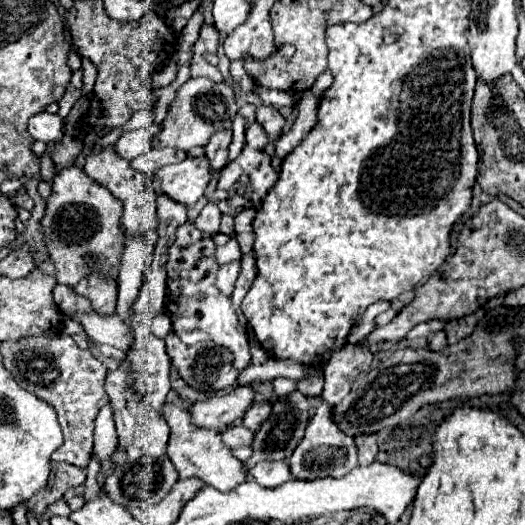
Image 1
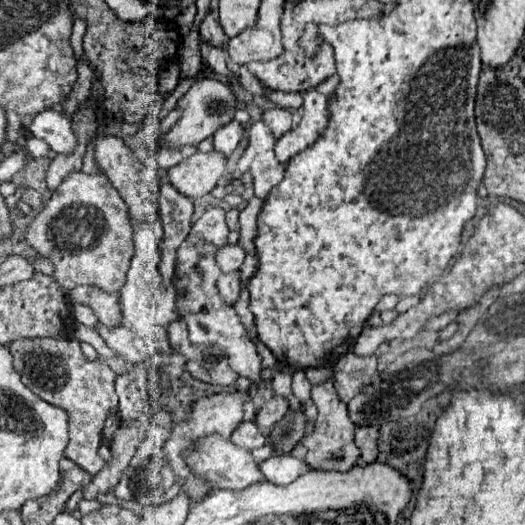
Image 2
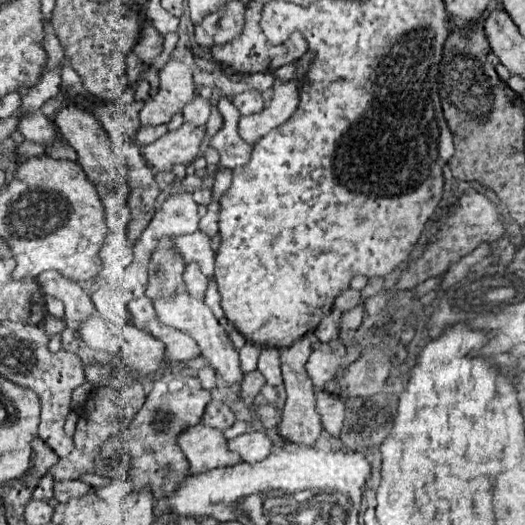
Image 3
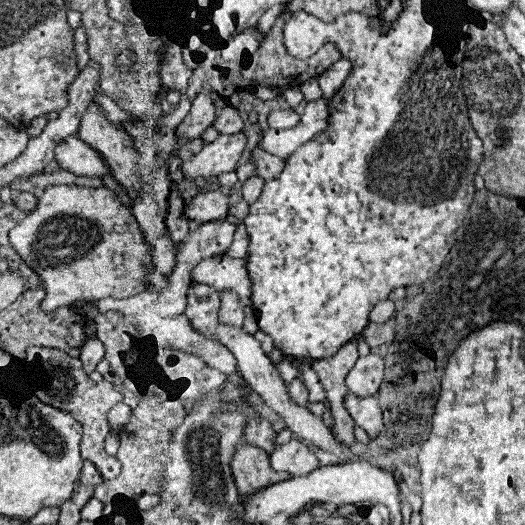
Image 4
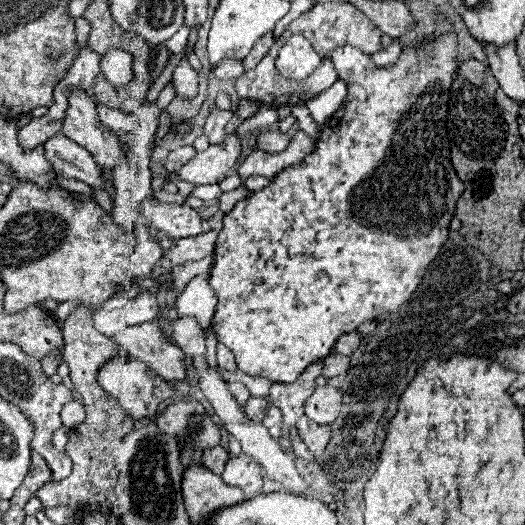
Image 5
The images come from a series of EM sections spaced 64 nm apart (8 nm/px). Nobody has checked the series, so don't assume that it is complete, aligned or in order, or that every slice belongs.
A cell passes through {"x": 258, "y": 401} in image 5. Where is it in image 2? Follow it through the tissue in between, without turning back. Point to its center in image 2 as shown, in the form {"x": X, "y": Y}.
{"x": 269, "y": 414}

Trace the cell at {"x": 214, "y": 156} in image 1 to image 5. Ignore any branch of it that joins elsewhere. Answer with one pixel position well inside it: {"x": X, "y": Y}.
{"x": 216, "y": 126}

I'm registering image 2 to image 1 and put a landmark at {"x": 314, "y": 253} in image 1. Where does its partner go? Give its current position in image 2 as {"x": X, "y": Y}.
{"x": 320, "y": 251}

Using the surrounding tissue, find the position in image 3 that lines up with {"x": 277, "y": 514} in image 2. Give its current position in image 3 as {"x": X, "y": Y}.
{"x": 246, "y": 495}

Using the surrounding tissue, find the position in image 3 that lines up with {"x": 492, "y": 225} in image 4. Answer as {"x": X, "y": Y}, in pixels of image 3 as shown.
{"x": 458, "y": 219}

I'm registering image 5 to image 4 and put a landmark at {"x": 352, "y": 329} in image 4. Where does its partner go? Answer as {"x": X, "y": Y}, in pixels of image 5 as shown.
{"x": 315, "y": 356}

